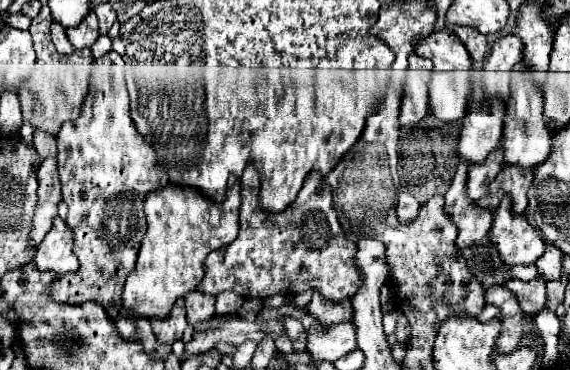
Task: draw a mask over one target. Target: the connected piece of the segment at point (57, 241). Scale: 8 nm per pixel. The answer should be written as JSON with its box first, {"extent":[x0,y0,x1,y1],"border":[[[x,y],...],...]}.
{"extent":[34,216,78,276],"border":[[[58,216],[36,248],[34,264],[40,270],[54,270],[58,276],[76,272],[78,270],[78,258],[74,256],[74,234],[70,232],[68,224]]]}

